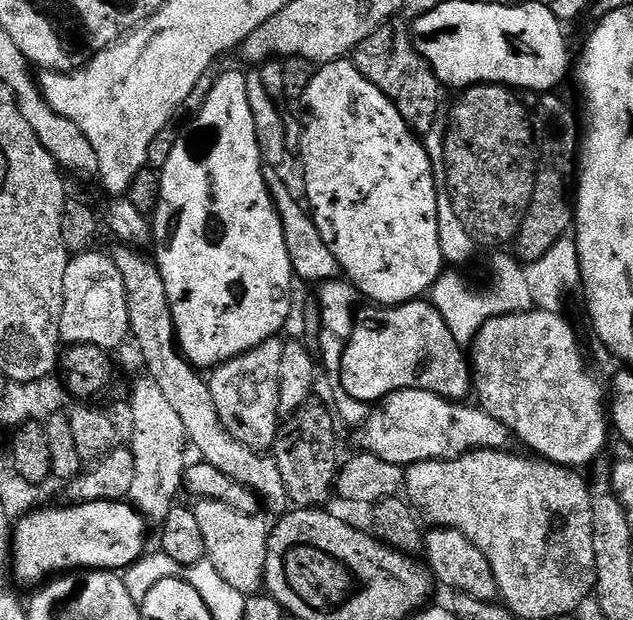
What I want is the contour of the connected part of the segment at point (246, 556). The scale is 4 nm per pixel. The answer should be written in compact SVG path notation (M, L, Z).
M215 499L198 500L193 507L197 525L204 534L207 558L216 571L233 587L250 597L264 586L263 573L268 553L268 524L260 516L239 514Z

